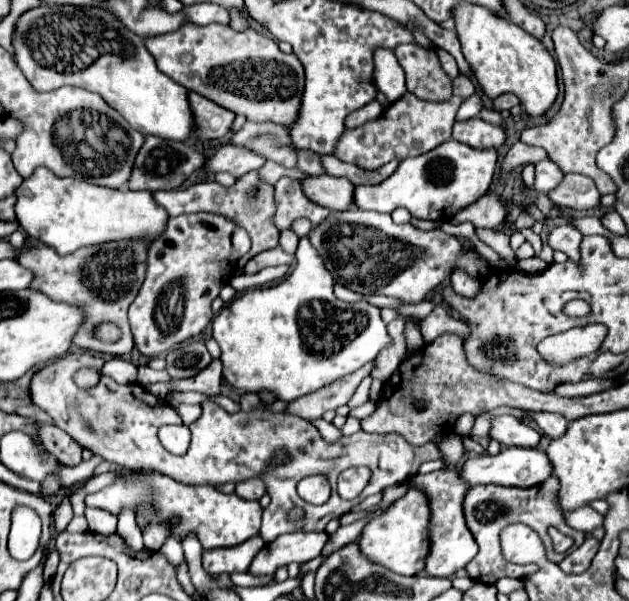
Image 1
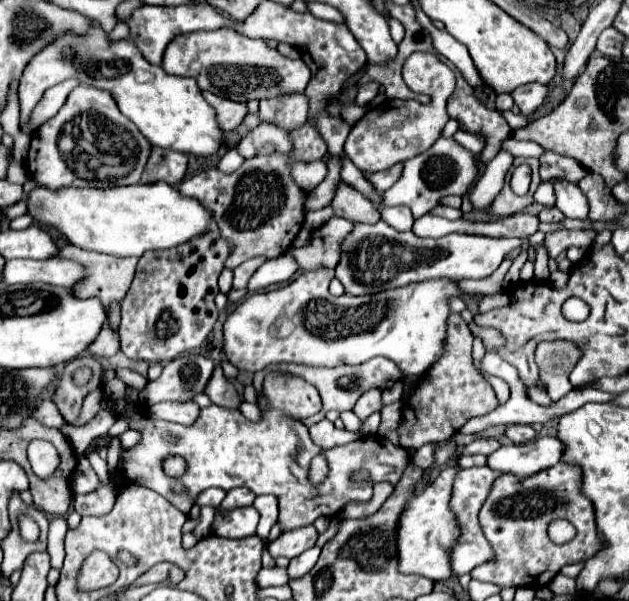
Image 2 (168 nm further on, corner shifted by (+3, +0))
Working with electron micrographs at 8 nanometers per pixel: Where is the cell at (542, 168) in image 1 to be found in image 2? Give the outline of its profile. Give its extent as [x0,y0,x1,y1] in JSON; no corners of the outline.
[555,181,589,219]

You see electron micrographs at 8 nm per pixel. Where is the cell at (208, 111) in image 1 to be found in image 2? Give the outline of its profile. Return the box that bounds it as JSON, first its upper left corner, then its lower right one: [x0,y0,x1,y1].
[203,93,247,131]

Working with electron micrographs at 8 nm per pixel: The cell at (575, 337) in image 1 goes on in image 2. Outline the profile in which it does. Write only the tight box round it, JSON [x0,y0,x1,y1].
[535,341,580,401]

